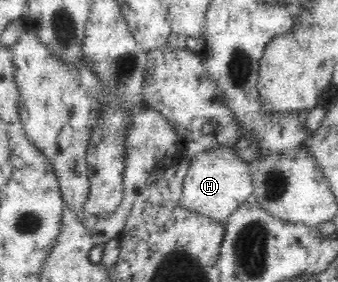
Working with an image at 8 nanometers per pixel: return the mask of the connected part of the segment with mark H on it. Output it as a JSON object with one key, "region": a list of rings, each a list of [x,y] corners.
{"region":[[[236,144],[209,148],[190,160],[184,181],[181,205],[217,221],[228,221],[229,215],[245,203],[253,191],[252,174],[247,163],[236,152]]]}

